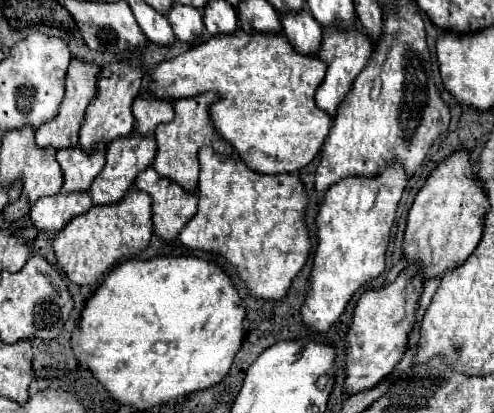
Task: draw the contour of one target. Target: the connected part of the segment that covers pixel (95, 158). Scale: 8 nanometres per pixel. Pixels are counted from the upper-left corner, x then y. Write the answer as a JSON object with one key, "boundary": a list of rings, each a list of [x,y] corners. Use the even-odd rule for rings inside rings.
{"boundary":[[[80,146],[74,150],[60,150],[56,154],[58,164],[62,166],[64,172],[64,194],[72,192],[88,192],[94,178],[102,172],[104,166],[104,148],[98,146],[94,154],[82,154]]]}

